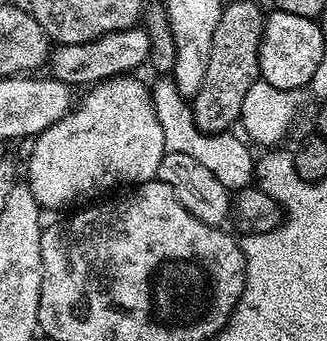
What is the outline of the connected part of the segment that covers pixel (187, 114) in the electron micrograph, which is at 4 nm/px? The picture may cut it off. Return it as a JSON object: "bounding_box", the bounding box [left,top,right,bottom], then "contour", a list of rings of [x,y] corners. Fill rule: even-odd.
{"bounding_box":[152,77,254,193],"contour":[[[165,77],[160,81],[162,83],[158,85],[157,91],[155,87],[152,97],[153,107],[157,110],[157,116],[163,125],[165,150],[187,153],[187,157],[195,157],[195,161],[199,161],[199,165],[211,169],[211,173],[215,173],[215,177],[219,177],[219,181],[223,181],[223,185],[230,193],[236,193],[241,188],[250,186],[254,182],[253,155],[249,152],[250,144],[240,134],[238,134],[239,136],[233,135],[232,130],[220,131],[218,135],[203,133],[199,129],[199,125],[195,125],[190,102],[181,96],[179,89],[175,89],[173,78]]]}

